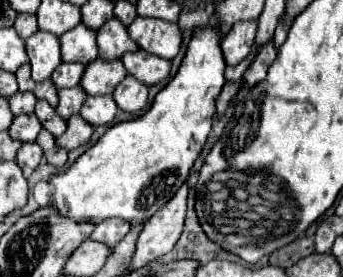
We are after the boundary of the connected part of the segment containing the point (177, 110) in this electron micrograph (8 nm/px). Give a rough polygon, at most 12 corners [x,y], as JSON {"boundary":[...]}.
{"boundary":[[215,20],[135,120],[49,178],[77,224],[145,222],[189,176],[225,84]]}

